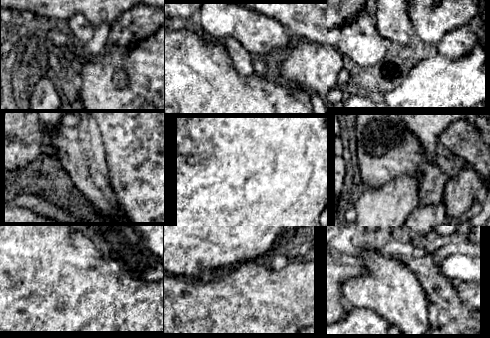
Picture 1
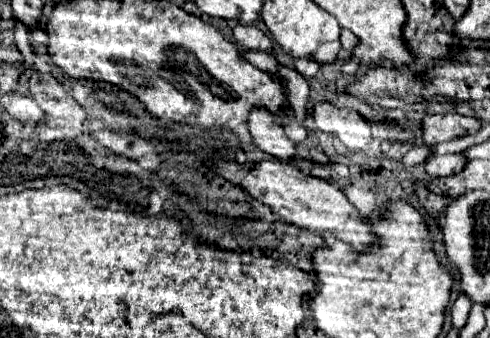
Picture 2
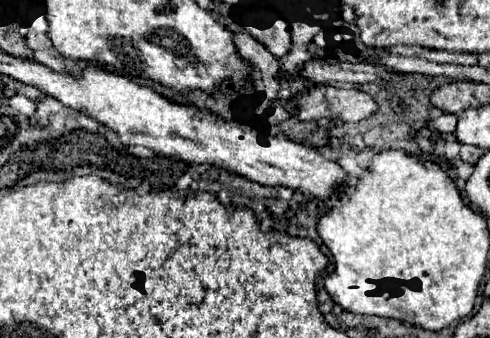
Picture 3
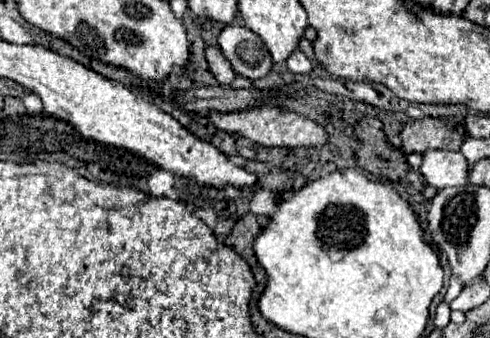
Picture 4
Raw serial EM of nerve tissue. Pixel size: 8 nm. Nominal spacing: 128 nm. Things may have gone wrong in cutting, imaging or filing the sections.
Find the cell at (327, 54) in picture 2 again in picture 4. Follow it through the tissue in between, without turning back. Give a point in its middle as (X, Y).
(267, 3)

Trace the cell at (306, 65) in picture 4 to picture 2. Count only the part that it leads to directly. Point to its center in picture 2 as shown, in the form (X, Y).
(304, 66)

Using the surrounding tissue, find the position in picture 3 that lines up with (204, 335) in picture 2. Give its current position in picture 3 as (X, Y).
(233, 324)

